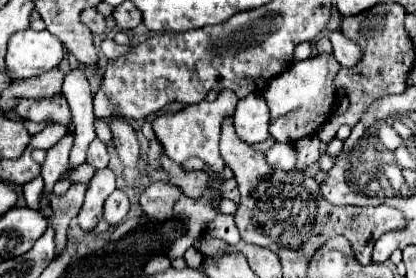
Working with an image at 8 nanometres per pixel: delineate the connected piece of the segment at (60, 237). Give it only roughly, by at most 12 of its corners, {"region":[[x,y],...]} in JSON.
{"region":[[85,183],[51,197],[57,249],[67,241],[67,225],[79,213]]}

